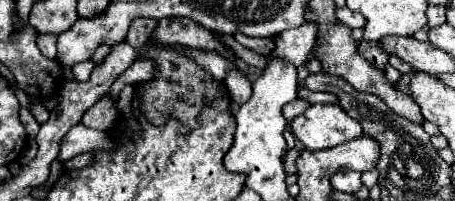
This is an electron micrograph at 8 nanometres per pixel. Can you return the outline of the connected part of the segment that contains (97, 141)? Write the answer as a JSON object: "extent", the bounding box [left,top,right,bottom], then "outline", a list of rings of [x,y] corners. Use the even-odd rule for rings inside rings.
{"extent":[58,122,108,160],"outline":[[[78,122],[74,128],[68,130],[68,134],[60,140],[60,154],[58,160],[68,160],[78,154],[90,152],[94,148],[104,148],[108,144],[108,136],[104,132],[92,130]]]}

